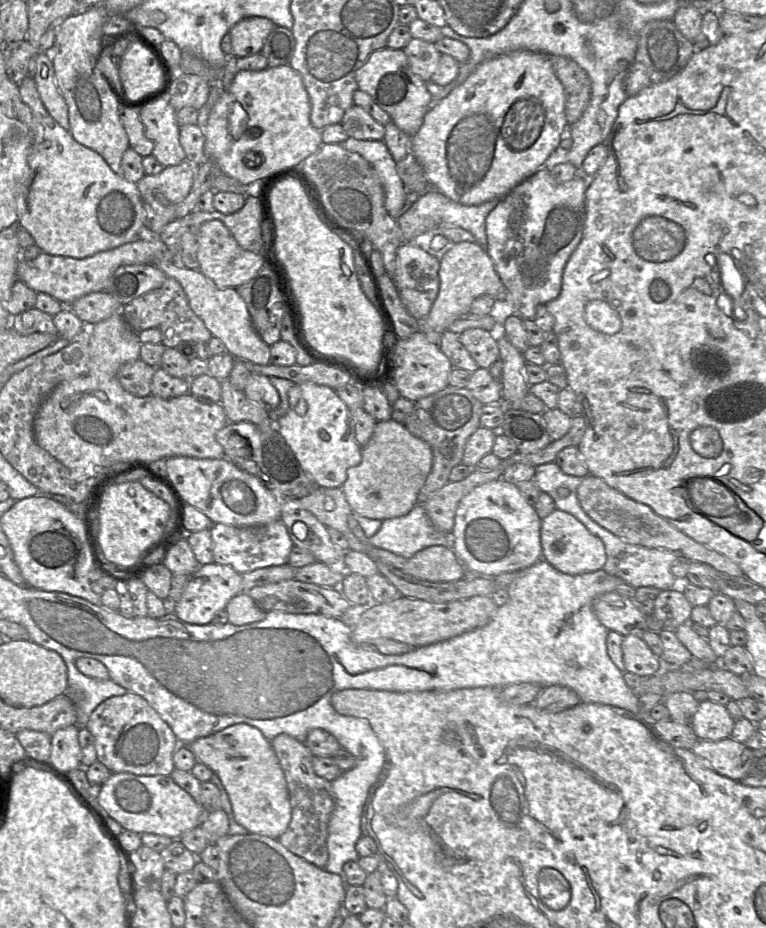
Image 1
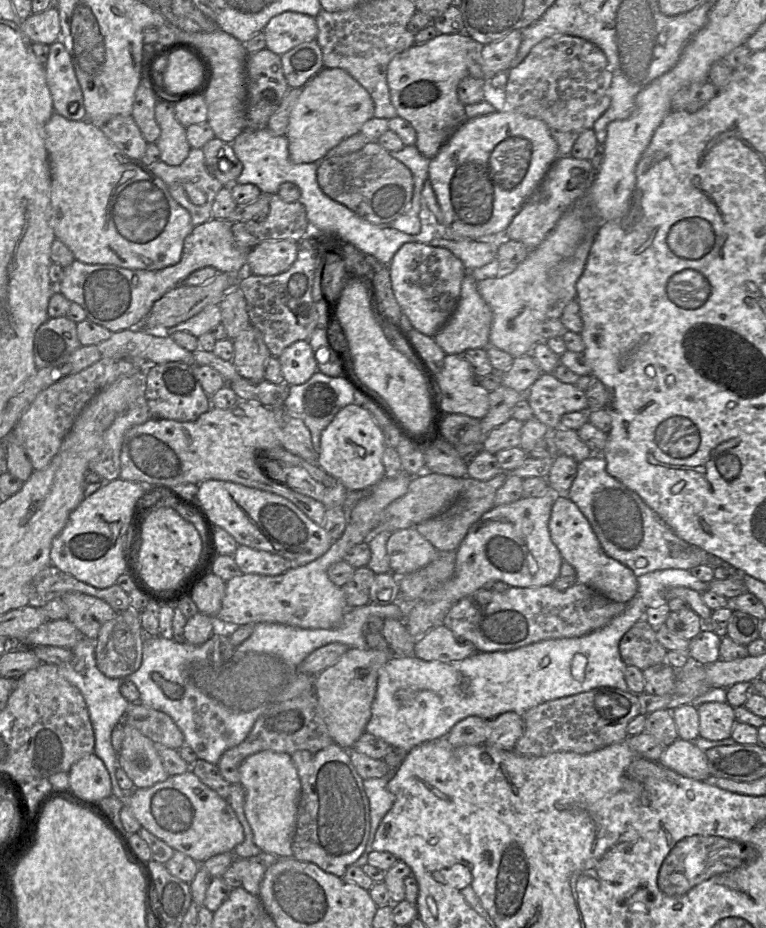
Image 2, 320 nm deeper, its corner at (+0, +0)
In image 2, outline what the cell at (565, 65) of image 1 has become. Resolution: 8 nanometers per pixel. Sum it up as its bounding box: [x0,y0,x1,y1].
[505,35,611,156]

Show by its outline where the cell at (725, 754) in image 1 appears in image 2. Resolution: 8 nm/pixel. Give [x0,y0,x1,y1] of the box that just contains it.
[658,738,711,781]

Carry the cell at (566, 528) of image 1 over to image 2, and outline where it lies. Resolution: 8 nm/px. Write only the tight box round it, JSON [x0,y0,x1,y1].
[549,494,637,603]

